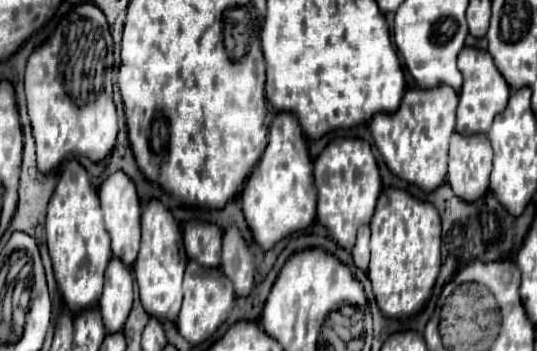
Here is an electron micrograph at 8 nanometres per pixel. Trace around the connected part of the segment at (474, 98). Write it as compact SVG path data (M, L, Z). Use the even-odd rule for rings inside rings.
M463 47L457 57L457 67L463 73L463 87L459 93L459 107L457 107L457 131L461 135L487 133L493 123L493 117L505 109L505 103L511 95L511 87L507 85L493 57L485 49Z

